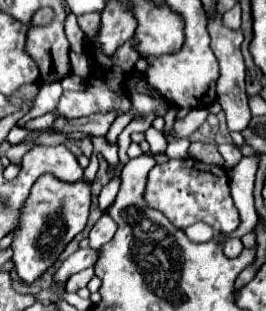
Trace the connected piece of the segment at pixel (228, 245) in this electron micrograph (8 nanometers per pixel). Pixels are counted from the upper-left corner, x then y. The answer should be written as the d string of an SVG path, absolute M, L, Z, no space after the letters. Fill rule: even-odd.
M227 238L225 244L223 244L223 252L225 252L225 256L229 256L229 258L237 258L237 256L241 254L241 250L243 250L241 238Z

